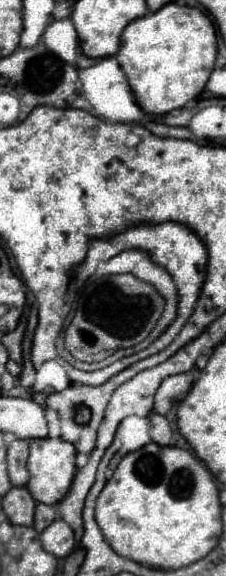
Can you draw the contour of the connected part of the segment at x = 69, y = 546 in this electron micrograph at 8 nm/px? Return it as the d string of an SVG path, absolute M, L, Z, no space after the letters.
M56 519L40 533L40 543L54 557L66 557L74 549L74 533L66 521Z

